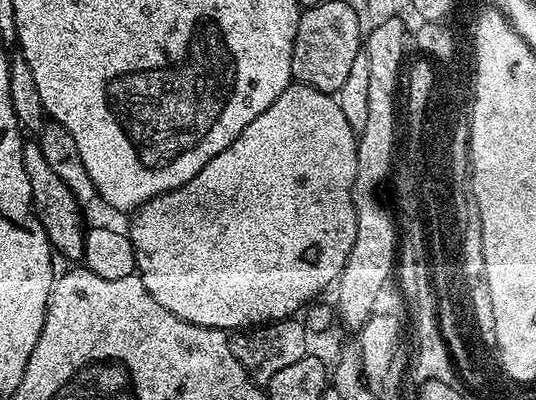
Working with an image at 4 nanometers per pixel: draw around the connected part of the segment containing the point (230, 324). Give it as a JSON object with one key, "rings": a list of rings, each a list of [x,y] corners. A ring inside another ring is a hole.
{"rings":[[[293,82],[266,109],[266,113],[258,113],[242,133],[218,157],[209,161],[190,182],[178,189],[168,191],[164,195],[146,201],[136,208],[132,219],[130,238],[136,254],[136,270],[141,281],[146,285],[150,297],[158,301],[158,305],[166,305],[170,313],[203,327],[221,329],[247,329],[263,325],[278,319],[295,316],[301,309],[307,308],[324,290],[337,282],[346,265],[346,257],[350,257],[350,249],[354,249],[354,233],[356,232],[356,214],[352,204],[354,189],[354,173],[356,172],[356,140],[357,132],[352,130],[350,121],[342,109],[338,109],[335,98],[329,92],[307,87],[305,83]]]}

